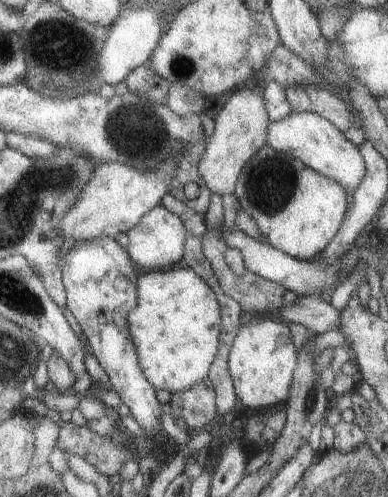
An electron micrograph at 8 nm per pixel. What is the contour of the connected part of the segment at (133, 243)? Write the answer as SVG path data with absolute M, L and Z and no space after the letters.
M155 204L151 210L147 210L126 235L128 248L125 248L125 252L129 255L129 260L139 269L162 270L180 265L184 250L185 229L181 219L171 214L164 206Z

